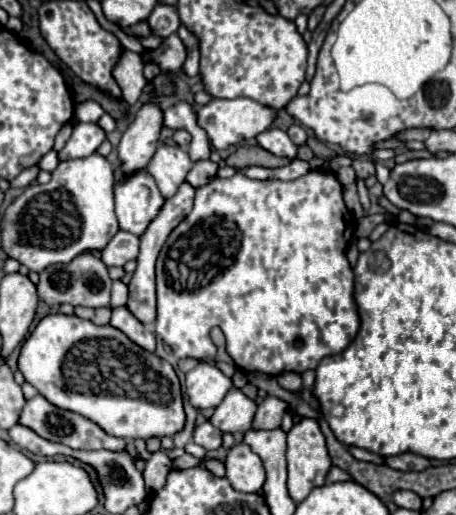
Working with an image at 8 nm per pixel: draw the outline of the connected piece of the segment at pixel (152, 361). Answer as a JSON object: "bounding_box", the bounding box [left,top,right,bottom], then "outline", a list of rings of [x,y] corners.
{"bounding_box":[17,312,185,440],"outline":[[[61,312],[47,314],[23,342],[17,364],[25,380],[51,404],[93,420],[111,436],[149,440],[155,436],[175,436],[185,428],[181,384],[173,366],[157,354],[139,348],[113,326],[97,326],[79,316],[65,316]]]}

